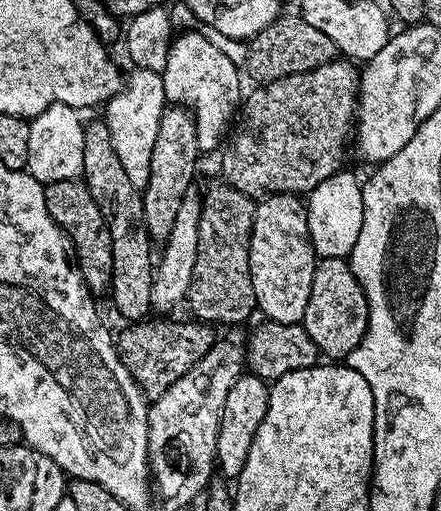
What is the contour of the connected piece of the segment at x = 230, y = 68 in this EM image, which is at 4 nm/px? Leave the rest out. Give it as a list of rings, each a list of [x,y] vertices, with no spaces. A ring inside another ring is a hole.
[[[184,33],[180,37],[179,34],[169,47],[169,57],[166,59],[162,74],[164,95],[171,104],[183,105],[192,110],[196,120],[198,147],[202,153],[214,150],[220,140],[222,143],[229,136],[233,128],[232,116],[235,113],[237,116],[238,106],[242,101],[239,72],[241,73],[241,70],[237,62],[228,58],[213,43],[211,36],[203,37],[200,33]]]

